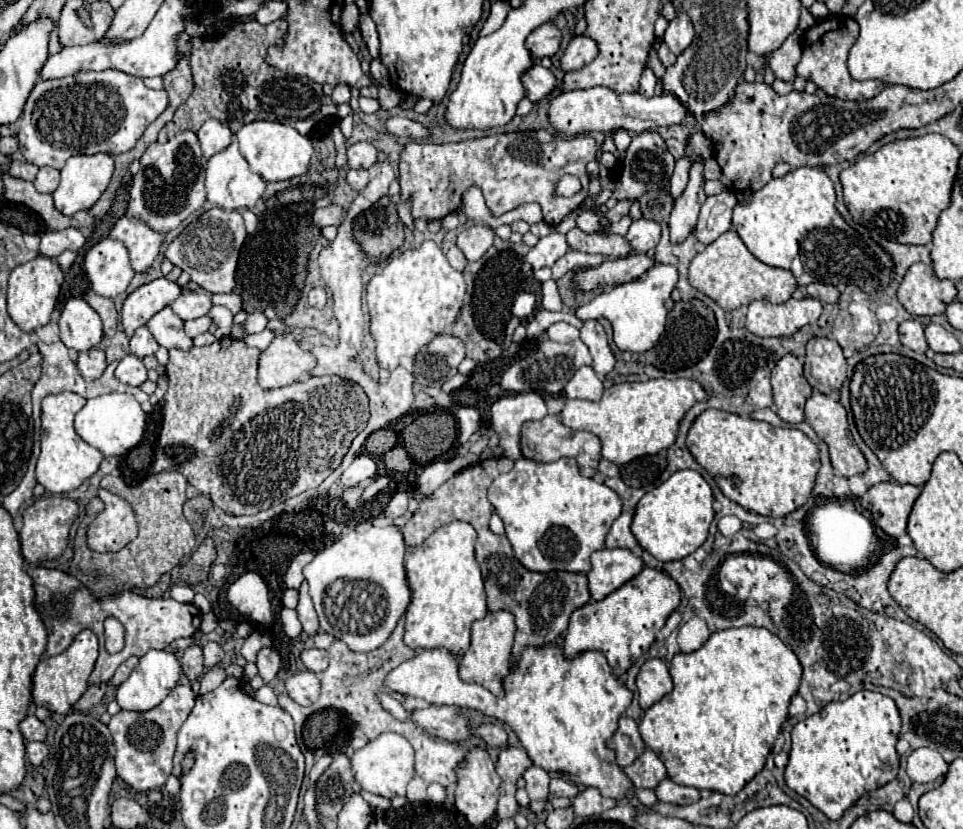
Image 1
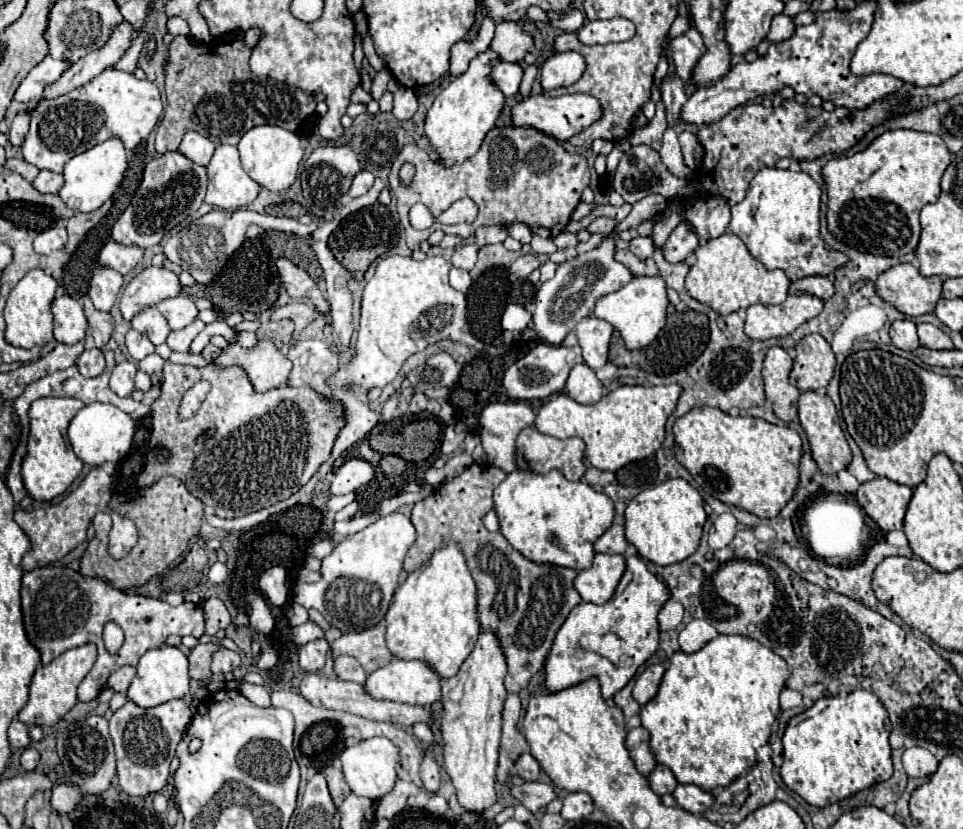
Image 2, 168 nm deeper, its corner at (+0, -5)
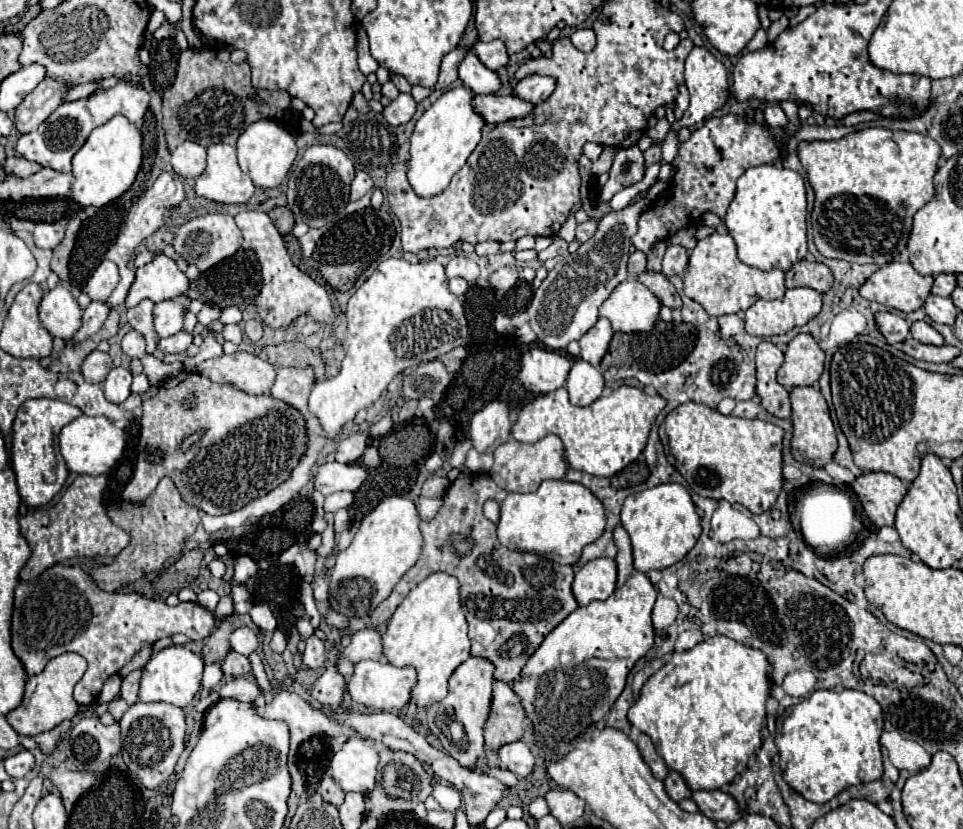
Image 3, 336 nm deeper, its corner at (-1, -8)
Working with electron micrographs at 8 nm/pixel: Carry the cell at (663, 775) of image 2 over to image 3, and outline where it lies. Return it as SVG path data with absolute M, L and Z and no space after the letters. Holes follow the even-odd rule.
M669 771L667 779L665 779L663 783L665 783L667 795L669 795L673 801L681 801L681 799L691 797L691 789L687 787L687 783L683 781L683 777L681 777L677 771Z

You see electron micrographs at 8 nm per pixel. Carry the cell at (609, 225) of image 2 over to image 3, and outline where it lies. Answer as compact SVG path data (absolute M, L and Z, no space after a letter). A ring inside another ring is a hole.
M587 221L587 223L577 225L577 241L581 243L589 241L595 235L595 229L597 229L597 221Z

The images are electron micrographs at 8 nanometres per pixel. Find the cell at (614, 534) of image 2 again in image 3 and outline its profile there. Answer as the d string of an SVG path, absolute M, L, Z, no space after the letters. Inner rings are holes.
M607 529L597 541L589 543L589 545L583 549L583 555L581 555L581 559L579 559L577 565L585 565L587 561L597 559L597 557L611 557L611 559L613 559L615 553L617 553L617 545L615 545L615 541L613 541L613 531Z

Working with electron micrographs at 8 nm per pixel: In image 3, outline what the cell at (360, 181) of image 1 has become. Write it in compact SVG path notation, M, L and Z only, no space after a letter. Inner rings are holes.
M357 171L353 183L351 183L351 201L357 201L361 199L367 191L373 189L373 181L371 177L365 173L365 171Z

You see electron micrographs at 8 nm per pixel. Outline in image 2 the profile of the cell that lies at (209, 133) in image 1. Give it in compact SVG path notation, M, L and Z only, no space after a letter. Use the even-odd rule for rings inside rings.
M188 132L188 134L182 138L182 142L180 142L180 146L178 146L178 152L184 154L186 158L190 158L192 162L200 164L200 166L206 166L206 164L210 162L212 154L214 154L214 148L216 148L216 146L214 146L206 136Z

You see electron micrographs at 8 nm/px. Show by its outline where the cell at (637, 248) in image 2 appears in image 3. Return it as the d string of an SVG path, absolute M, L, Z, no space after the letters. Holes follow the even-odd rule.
M633 251L629 257L629 275L635 277L635 275L643 273L645 265L647 265L647 255L643 251Z

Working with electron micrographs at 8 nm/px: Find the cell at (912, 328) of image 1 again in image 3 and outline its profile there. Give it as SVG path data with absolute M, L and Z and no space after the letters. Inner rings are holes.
M877 313L877 325L887 343L893 347L899 347L911 333L907 321L893 313Z

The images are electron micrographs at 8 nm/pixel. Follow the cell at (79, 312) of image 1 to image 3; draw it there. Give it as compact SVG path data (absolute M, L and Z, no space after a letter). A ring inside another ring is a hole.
M61 285L47 291L39 305L39 319L41 319L43 327L53 337L61 337L65 341L71 339L79 331L81 315L83 315L83 311L81 311L79 303Z

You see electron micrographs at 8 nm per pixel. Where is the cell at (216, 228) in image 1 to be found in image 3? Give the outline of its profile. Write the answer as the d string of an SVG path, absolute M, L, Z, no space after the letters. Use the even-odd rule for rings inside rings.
M209 213L209 215L201 215L201 217L187 221L185 225L179 227L179 231L173 239L175 251L187 261L187 265L197 265L197 269L201 273L211 269L219 261L235 255L241 249L241 243L243 243L243 235L239 233L235 219L231 215L223 215L223 213Z

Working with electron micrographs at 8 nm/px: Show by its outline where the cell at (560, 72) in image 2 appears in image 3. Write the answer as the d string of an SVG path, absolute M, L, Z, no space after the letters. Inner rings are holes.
M531 75L531 77L525 77L525 79L521 79L517 83L515 93L521 99L531 101L533 105L539 105L539 103L543 103L555 91L555 85L557 85L557 81L553 77L547 77L547 75Z

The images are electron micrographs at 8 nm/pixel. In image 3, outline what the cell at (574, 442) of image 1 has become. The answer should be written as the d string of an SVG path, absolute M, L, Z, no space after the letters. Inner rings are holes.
M547 435L535 443L521 443L521 441L509 439L507 443L499 445L495 449L495 463L489 471L489 475L505 491L531 493L545 479L563 479L567 469L569 469L569 463L565 459L565 449L563 449L561 439L555 435Z

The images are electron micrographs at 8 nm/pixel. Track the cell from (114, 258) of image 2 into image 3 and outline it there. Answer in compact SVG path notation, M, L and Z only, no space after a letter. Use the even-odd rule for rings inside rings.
M103 259L101 265L91 275L91 279L87 281L85 293L91 299L105 301L113 293L113 289L117 287L117 283L119 283L119 269L117 269L117 265L113 261L109 261L109 259Z

